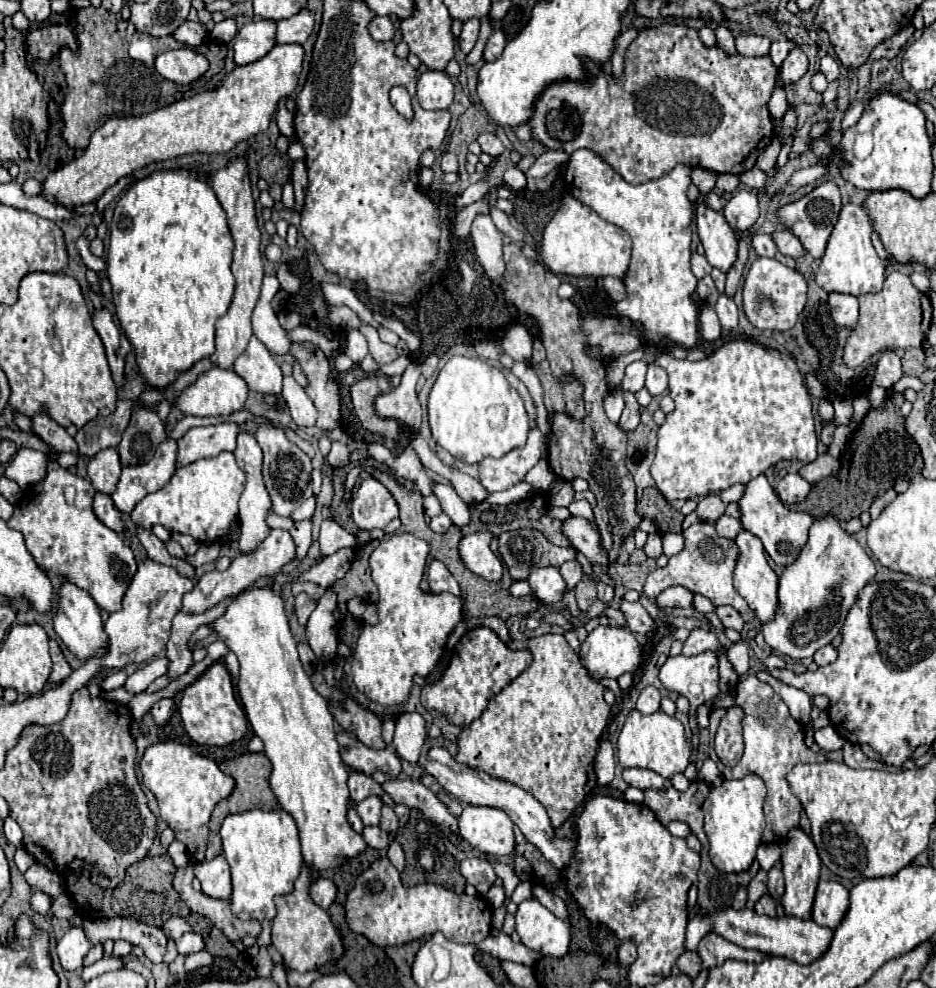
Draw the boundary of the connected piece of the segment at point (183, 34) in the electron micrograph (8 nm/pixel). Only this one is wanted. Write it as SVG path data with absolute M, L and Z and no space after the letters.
M185 21L183 25L179 25L175 31L173 31L173 37L183 43L183 45L189 45L189 47L197 47L205 41L207 37L207 31L205 27L199 23L199 21Z

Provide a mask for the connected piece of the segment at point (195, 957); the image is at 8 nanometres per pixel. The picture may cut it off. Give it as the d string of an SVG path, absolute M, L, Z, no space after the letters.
M203 949L203 951L193 953L185 959L185 971L195 971L195 969L201 969L201 967L207 967L211 961L213 961L213 957Z

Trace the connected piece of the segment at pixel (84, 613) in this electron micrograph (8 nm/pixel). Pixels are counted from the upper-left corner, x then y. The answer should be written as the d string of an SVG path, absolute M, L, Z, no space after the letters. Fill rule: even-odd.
M65 581L59 589L59 607L55 613L55 633L61 637L65 647L81 661L87 661L91 657L105 657L109 647L109 637L103 629L101 613L97 603L89 597L87 591L79 589L77 585Z

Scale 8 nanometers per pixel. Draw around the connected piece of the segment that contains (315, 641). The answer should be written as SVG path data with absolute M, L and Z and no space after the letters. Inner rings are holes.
M325 591L305 625L305 639L319 659L333 659L337 655L337 621L333 617L335 609L337 595L333 591Z

